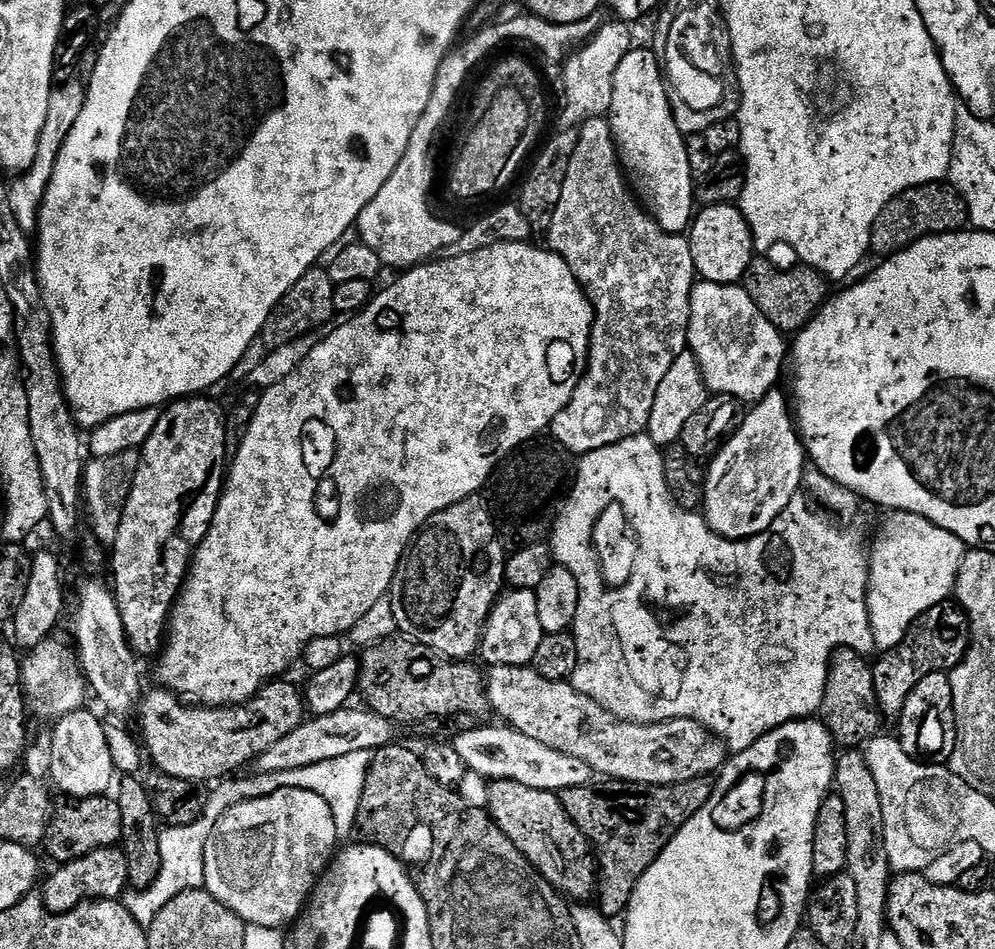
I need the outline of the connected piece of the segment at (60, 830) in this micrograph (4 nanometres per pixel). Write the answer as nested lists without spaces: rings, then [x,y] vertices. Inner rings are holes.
[[[105,794],[103,796],[82,796],[79,798],[68,798],[65,804],[57,803],[52,813],[52,821],[48,832],[44,836],[43,847],[48,848],[50,855],[56,859],[57,865],[69,864],[72,860],[81,860],[89,856],[95,848],[114,848],[122,841],[122,810],[118,810],[115,800]]]

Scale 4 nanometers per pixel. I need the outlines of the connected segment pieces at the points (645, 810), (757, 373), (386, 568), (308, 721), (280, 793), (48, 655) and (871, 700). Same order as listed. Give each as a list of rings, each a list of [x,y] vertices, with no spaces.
[[[711,775],[690,778],[677,784],[626,784],[608,780],[601,788],[591,783],[562,789],[558,792],[566,814],[582,830],[594,849],[598,865],[599,911],[605,917],[619,917],[627,909],[630,894],[638,886],[638,878],[662,854],[674,834],[712,796]]]
[[[700,280],[693,285],[687,340],[687,347],[699,362],[709,393],[731,396],[741,403],[758,403],[775,389],[788,360],[785,335],[762,314],[739,283]]]
[[[504,240],[500,244],[491,244],[482,250],[474,250],[470,254],[462,254],[461,256],[445,255],[443,258],[440,258],[444,260],[437,259],[435,262],[425,262],[407,269],[403,274],[397,275],[400,277],[389,288],[384,288],[381,292],[379,289],[361,312],[345,319],[348,320],[345,324],[338,325],[339,323],[337,323],[331,329],[333,332],[325,340],[323,338],[317,339],[314,350],[310,350],[308,357],[294,371],[286,374],[286,378],[282,378],[282,382],[263,389],[261,396],[264,397],[261,398],[260,405],[254,408],[252,412],[250,426],[239,437],[240,449],[237,452],[235,449],[234,455],[231,457],[230,467],[226,472],[224,491],[220,493],[220,501],[216,507],[216,513],[212,519],[210,530],[206,534],[204,541],[196,548],[196,555],[192,558],[184,587],[180,589],[180,595],[176,597],[176,604],[172,608],[172,614],[166,629],[166,639],[158,656],[158,661],[160,660],[159,683],[163,687],[167,688],[170,692],[175,692],[177,696],[187,698],[200,706],[223,707],[229,704],[246,703],[269,680],[283,677],[287,673],[284,671],[295,660],[297,663],[303,657],[304,648],[311,640],[314,638],[326,638],[327,636],[340,636],[351,631],[353,626],[358,624],[359,620],[367,614],[379,599],[389,595],[392,579],[398,570],[400,560],[404,557],[404,553],[408,551],[416,533],[424,527],[424,523],[434,514],[438,514],[442,510],[462,502],[466,497],[477,495],[487,485],[488,480],[492,477],[492,471],[496,469],[496,465],[504,457],[509,456],[518,445],[526,443],[527,440],[534,440],[545,430],[551,429],[552,419],[570,402],[580,377],[583,376],[584,370],[588,366],[588,346],[592,343],[594,313],[592,304],[589,302],[586,293],[584,293],[584,287],[580,285],[578,278],[572,273],[568,263],[560,255],[547,247],[535,248],[534,245],[535,243],[523,240]]]
[[[345,706],[330,714],[305,718],[294,730],[290,730],[290,734],[286,734],[286,738],[278,738],[278,742],[274,742],[268,750],[255,758],[255,771],[262,773],[301,769],[302,766],[310,766],[314,762],[340,758],[342,754],[350,754],[354,750],[375,753],[377,748],[384,748],[397,739],[397,729],[392,721],[367,706],[352,707]]]
[[[298,787],[279,788],[266,798],[244,800],[212,824],[205,840],[204,888],[250,926],[285,929],[299,919],[325,869],[335,856],[340,837],[324,798]]]
[[[49,638],[34,646],[23,657],[21,682],[24,688],[24,700],[27,711],[34,717],[41,716],[44,720],[55,722],[61,716],[81,711],[85,707],[84,692],[86,681],[80,670],[80,661],[73,645],[64,640]]]
[[[837,650],[832,653],[826,690],[820,703],[819,715],[823,724],[828,727],[833,741],[844,750],[856,750],[867,745],[868,741],[881,731],[882,705],[876,697],[873,665],[867,664],[863,658],[865,659],[856,650]]]

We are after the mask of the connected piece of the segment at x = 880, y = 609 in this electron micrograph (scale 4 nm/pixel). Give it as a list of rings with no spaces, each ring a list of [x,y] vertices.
[[[889,511],[888,516],[884,520],[884,525],[880,528],[880,533],[876,536],[872,548],[870,544],[870,555],[868,558],[868,617],[870,618],[870,626],[874,634],[874,642],[877,649],[887,650],[889,648],[897,648],[902,642],[902,638],[906,638],[906,634],[912,628],[913,622],[926,610],[930,610],[934,606],[938,606],[943,600],[949,599],[956,591],[956,575],[960,573],[960,564],[964,561],[964,553],[966,546],[954,534],[950,534],[946,530],[939,528],[934,522],[930,522],[926,518],[922,518],[913,512],[897,512]]]

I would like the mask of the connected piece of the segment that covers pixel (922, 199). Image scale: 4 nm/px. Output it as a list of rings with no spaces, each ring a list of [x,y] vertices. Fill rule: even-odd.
[[[948,182],[923,184],[895,196],[878,214],[872,227],[871,251],[887,258],[910,247],[914,241],[944,232],[959,232],[969,223],[968,207],[959,192]]]

